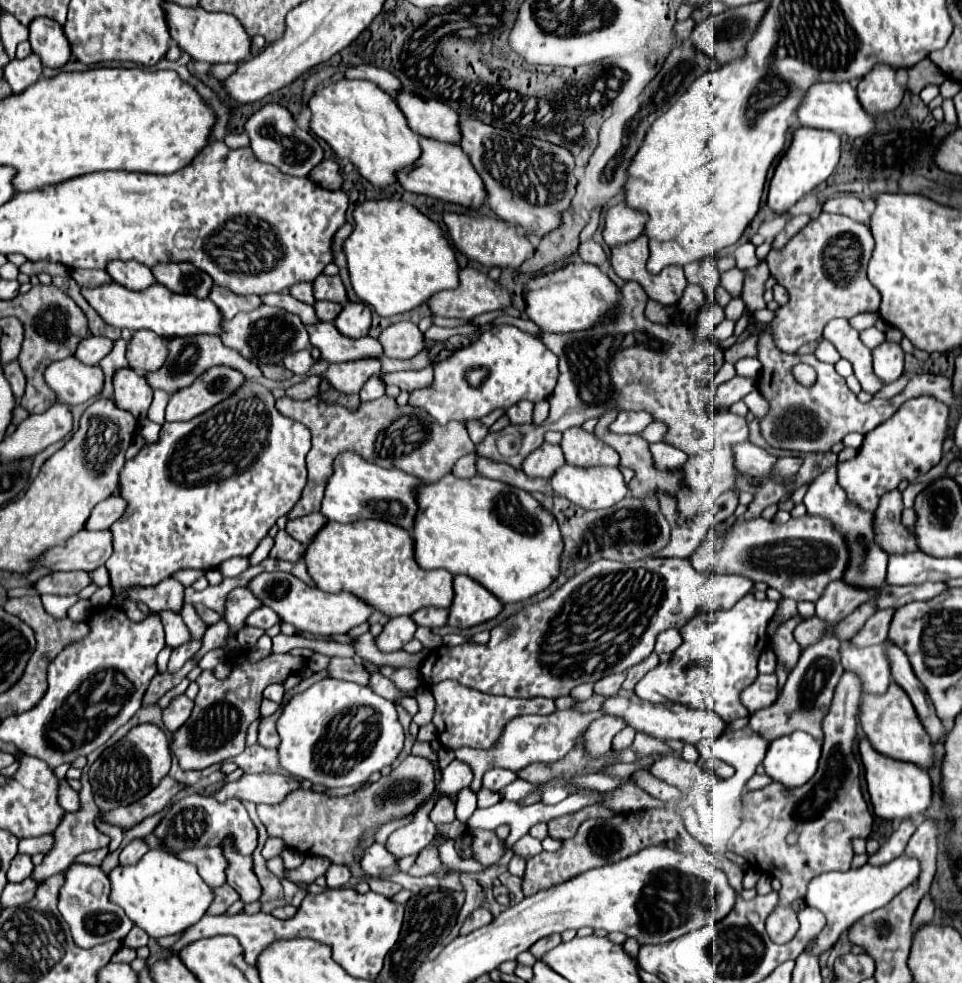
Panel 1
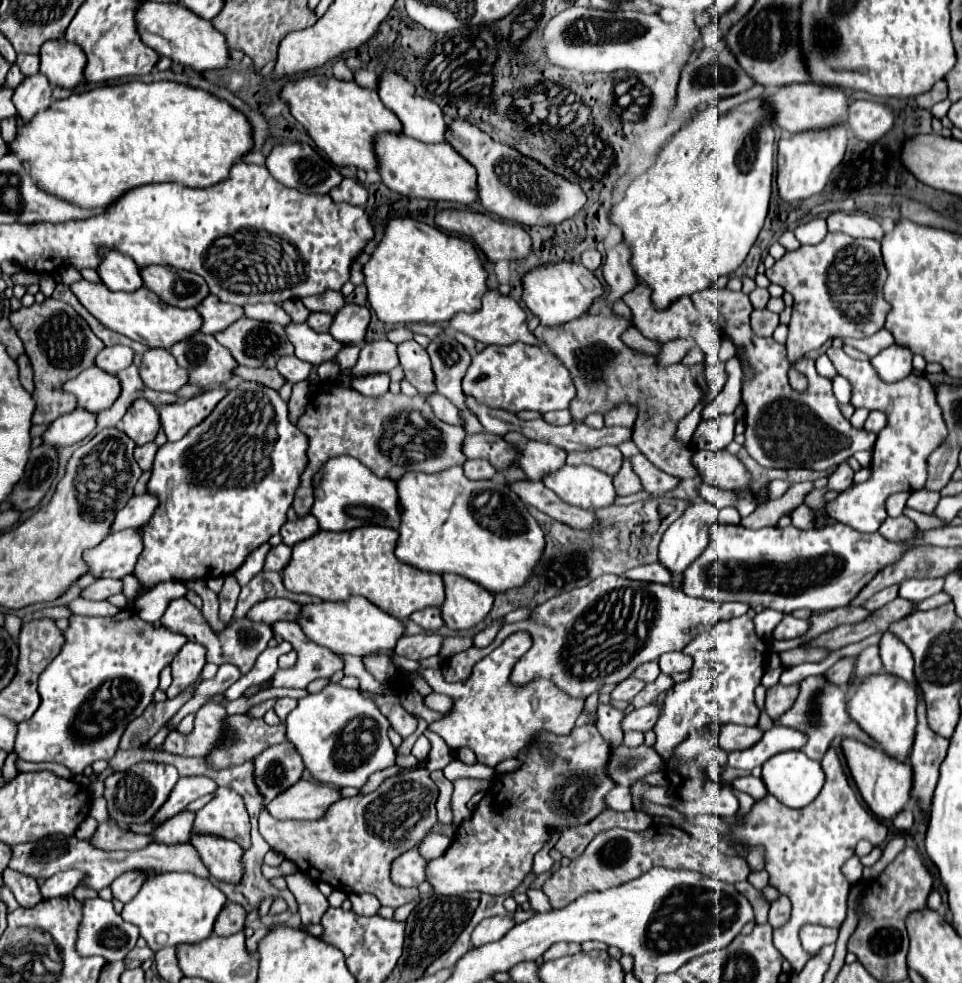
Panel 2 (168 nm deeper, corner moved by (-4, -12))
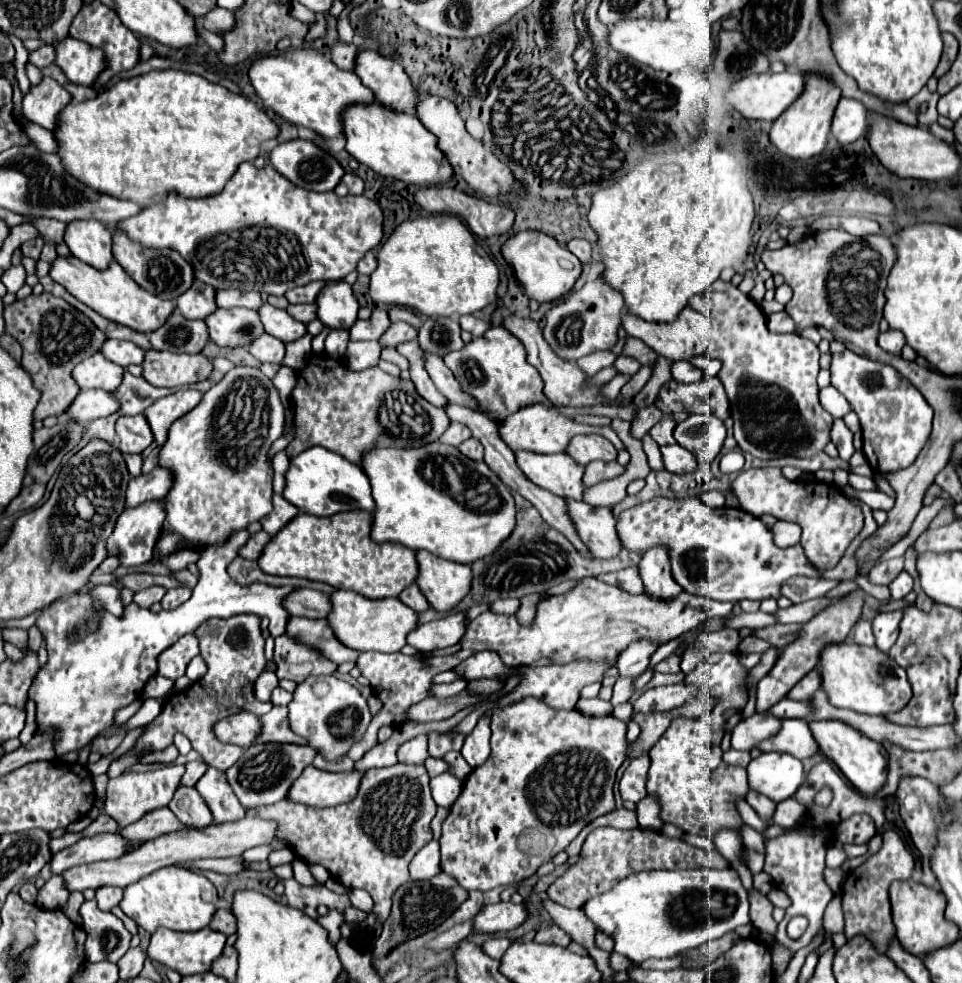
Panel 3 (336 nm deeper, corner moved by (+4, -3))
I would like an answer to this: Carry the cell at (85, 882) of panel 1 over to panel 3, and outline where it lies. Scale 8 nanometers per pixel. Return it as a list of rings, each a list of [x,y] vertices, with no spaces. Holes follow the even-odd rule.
[[[94,899],[82,903],[80,915],[82,915],[82,927],[88,933],[88,937],[86,937],[86,957],[88,957],[88,961],[92,961],[92,963],[96,963],[96,961],[112,961],[112,963],[116,963],[128,951],[130,933],[124,927],[124,923],[114,913],[104,913],[96,905]]]

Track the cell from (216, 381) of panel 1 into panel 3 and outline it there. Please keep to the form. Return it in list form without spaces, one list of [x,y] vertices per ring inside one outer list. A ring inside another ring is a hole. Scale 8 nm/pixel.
[[[182,389],[182,391],[176,391],[168,397],[162,397],[158,401],[154,401],[146,411],[146,419],[150,423],[150,429],[152,429],[152,435],[154,435],[154,441],[158,445],[162,445],[166,441],[166,435],[168,435],[168,429],[170,425],[180,419],[182,415],[186,415],[188,411],[192,411],[194,405],[200,403],[202,399],[202,391],[196,391],[196,389]]]

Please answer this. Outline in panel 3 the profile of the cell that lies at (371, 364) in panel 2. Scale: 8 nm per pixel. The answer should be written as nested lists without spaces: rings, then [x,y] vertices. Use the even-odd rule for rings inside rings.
[[[400,321],[400,323],[392,323],[392,325],[386,329],[386,333],[378,339],[378,343],[380,343],[382,347],[396,347],[398,343],[416,339],[416,335],[418,335],[418,331],[416,331],[412,325]]]

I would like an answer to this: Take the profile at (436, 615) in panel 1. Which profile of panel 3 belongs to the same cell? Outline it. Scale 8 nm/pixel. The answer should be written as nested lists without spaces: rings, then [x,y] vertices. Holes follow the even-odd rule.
[[[410,585],[406,587],[402,593],[400,593],[400,601],[406,603],[410,609],[414,609],[416,613],[422,613],[422,611],[428,611],[430,609],[430,603],[426,601],[424,593],[420,593],[418,585]]]

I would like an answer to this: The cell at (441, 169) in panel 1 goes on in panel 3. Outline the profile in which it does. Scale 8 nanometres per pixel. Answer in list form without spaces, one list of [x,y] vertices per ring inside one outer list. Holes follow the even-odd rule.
[[[378,103],[352,105],[352,109],[344,113],[344,135],[346,151],[382,177],[392,177],[406,185],[430,187],[442,185],[454,175],[450,161],[438,147],[438,137],[434,137],[416,115],[394,113]]]

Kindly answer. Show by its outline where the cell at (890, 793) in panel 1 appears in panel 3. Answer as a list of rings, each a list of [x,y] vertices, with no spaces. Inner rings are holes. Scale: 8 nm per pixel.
[[[812,721],[810,731],[814,739],[818,741],[822,753],[832,759],[838,769],[844,773],[844,777],[866,797],[876,797],[880,789],[884,787],[884,781],[888,779],[888,751],[882,743],[868,741],[860,731],[852,729],[850,725],[844,725],[842,721]]]

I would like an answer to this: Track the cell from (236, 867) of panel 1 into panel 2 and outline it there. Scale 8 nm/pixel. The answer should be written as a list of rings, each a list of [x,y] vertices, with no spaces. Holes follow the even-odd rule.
[[[192,834],[190,844],[200,854],[212,878],[234,884],[242,878],[242,848],[236,842],[214,834]]]

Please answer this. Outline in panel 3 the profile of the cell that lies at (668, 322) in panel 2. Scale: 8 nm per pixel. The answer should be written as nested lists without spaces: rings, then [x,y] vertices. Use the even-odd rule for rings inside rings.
[[[684,307],[678,313],[676,321],[670,323],[650,323],[650,321],[640,321],[640,317],[632,317],[632,313],[622,313],[622,325],[628,335],[642,339],[648,347],[652,347],[658,355],[664,355],[672,361],[688,361],[694,355],[706,353],[706,347],[710,343],[710,333],[712,329],[712,317],[706,317],[703,313],[694,311],[692,307]]]

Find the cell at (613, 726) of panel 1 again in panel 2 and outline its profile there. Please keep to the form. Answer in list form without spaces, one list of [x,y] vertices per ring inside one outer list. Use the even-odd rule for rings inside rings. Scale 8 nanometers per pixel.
[[[648,704],[640,710],[634,710],[630,712],[624,722],[622,722],[622,730],[628,732],[628,730],[640,730],[640,732],[648,732],[654,728],[654,724],[658,722],[660,718],[660,708],[656,704]]]

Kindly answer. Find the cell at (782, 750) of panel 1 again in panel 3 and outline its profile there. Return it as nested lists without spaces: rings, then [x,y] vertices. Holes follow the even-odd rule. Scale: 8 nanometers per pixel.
[[[762,753],[746,767],[754,791],[780,803],[792,797],[804,783],[804,765],[790,753]]]

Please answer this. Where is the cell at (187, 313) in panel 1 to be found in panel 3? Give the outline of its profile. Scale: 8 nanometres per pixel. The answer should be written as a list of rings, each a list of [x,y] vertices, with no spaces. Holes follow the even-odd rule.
[[[58,257],[52,263],[50,277],[62,287],[66,287],[66,291],[72,293],[78,301],[100,313],[102,317],[132,327],[134,331],[140,333],[156,331],[160,325],[164,325],[164,321],[168,321],[168,317],[176,309],[174,301],[164,301],[148,293],[146,289],[140,289],[140,285],[136,285],[136,281],[132,281],[132,277],[128,277],[128,273],[124,273],[124,269],[118,263],[112,263],[106,271],[98,271],[76,257]]]

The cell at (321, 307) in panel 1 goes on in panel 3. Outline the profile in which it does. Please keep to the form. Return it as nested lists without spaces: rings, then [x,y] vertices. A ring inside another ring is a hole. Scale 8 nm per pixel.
[[[314,303],[312,305],[290,305],[288,307],[288,313],[302,323],[310,323],[312,319],[316,319],[316,311],[318,311],[318,307]]]

